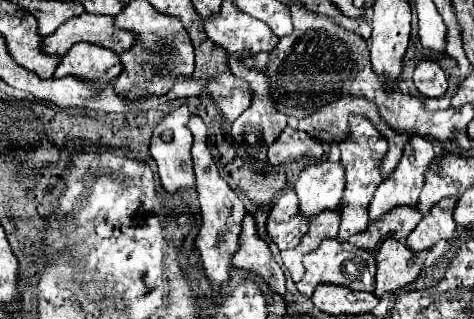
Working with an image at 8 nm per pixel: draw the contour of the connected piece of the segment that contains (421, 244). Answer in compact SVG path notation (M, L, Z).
M444 198L444 200L436 202L436 208L432 208L432 212L428 212L428 216L424 216L420 220L420 224L406 238L406 244L412 252L428 250L438 240L450 238L454 234L454 230L456 230L456 222L452 220L454 204L456 204L456 200Z

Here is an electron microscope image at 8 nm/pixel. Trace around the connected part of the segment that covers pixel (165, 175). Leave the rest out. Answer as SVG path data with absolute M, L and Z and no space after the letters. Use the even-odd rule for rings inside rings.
M186 106L172 110L154 128L152 138L150 138L150 154L154 156L154 160L158 164L158 174L160 174L160 180L162 180L162 186L166 188L166 192L178 192L182 188L194 190L194 170L192 170L192 156L190 156L192 132L186 128L188 118L190 118L190 112ZM168 132L172 138L164 138Z

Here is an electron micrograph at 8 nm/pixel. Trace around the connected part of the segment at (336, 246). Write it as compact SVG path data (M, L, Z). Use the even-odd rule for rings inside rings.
M328 238L316 250L312 250L304 256L306 274L296 284L296 288L304 296L312 296L312 292L316 290L318 284L338 284L338 286L346 286L352 290L374 292L374 272L376 272L374 258L376 258L376 250L370 252L370 250L354 248L350 242L340 242L336 238Z

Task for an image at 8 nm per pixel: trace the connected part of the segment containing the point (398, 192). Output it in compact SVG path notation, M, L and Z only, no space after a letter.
M410 136L408 142L404 144L404 154L402 160L398 162L398 166L394 168L392 176L384 178L380 182L380 188L376 188L376 196L372 198L372 204L368 208L370 212L370 220L378 220L384 212L392 210L394 206L406 204L406 206L416 206L418 204L418 194L424 186L424 174L428 168L428 162L432 160L432 156L436 154L434 150L434 140L424 140L424 136Z

